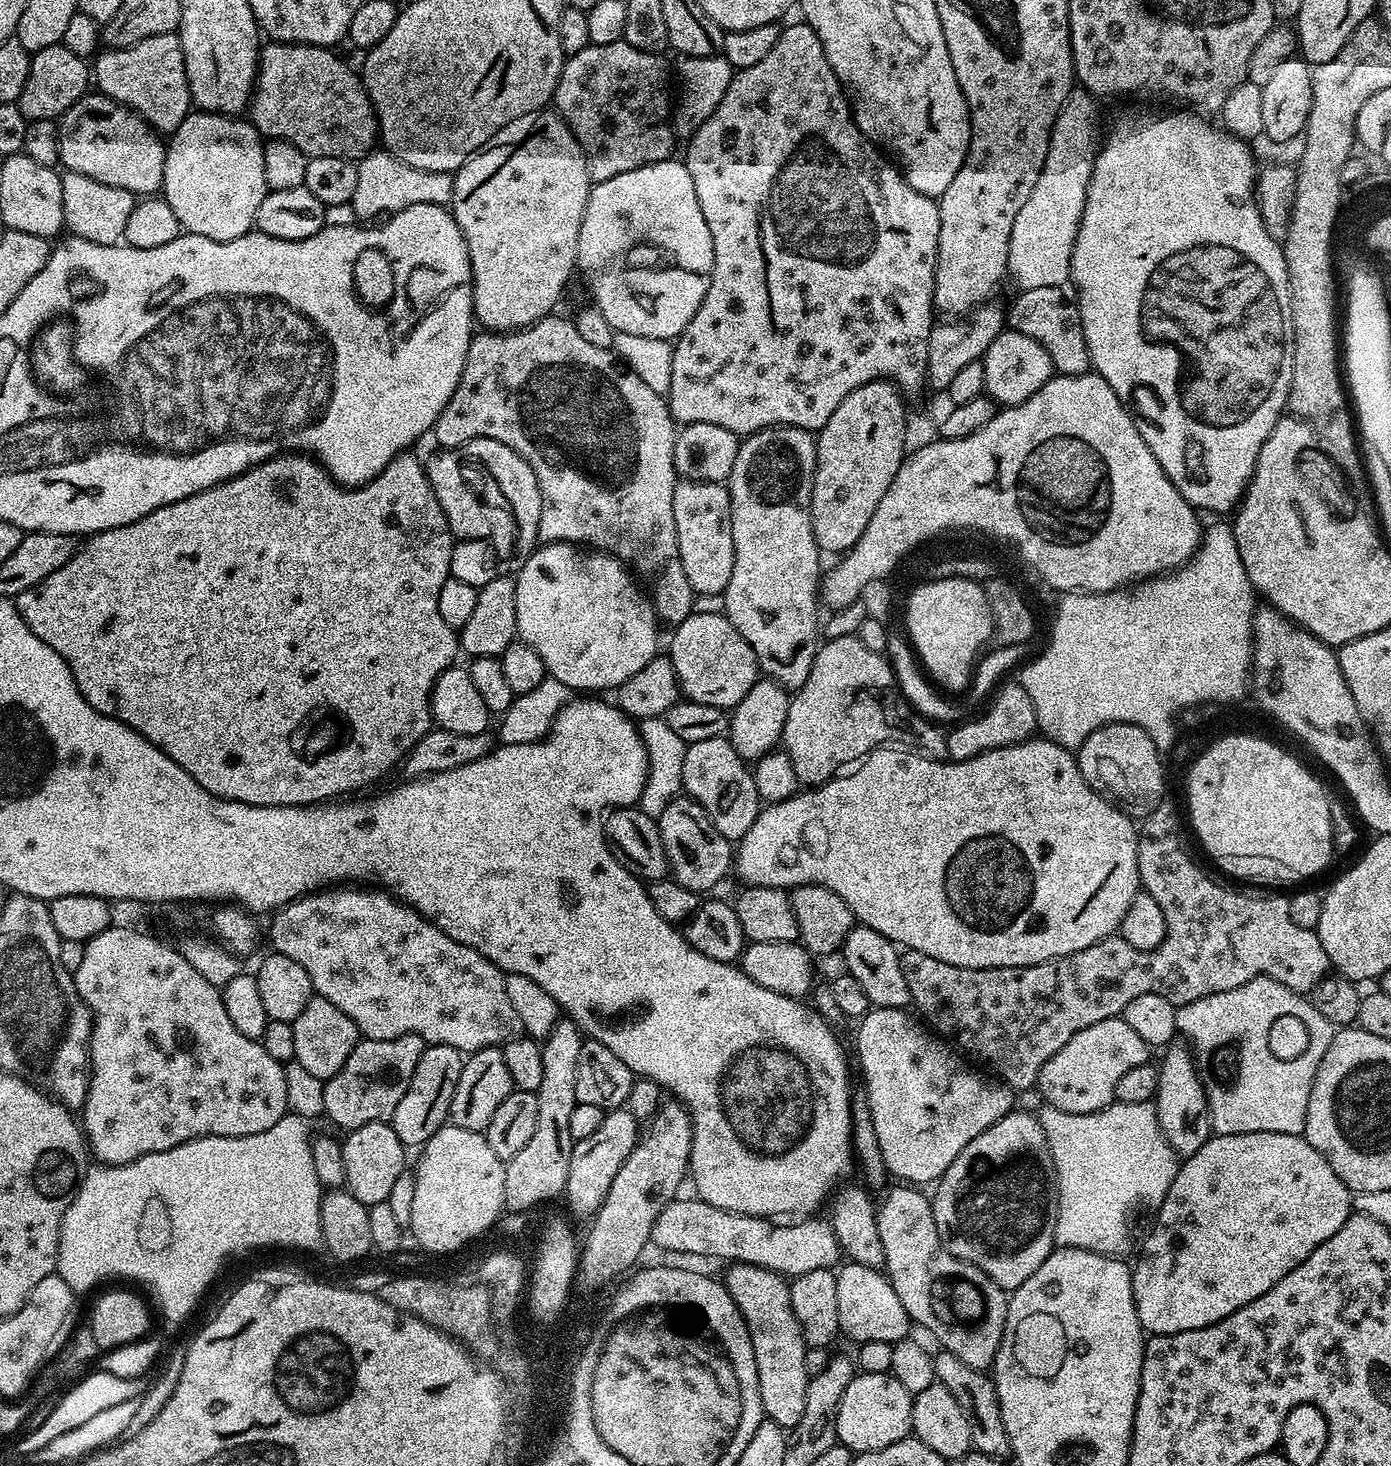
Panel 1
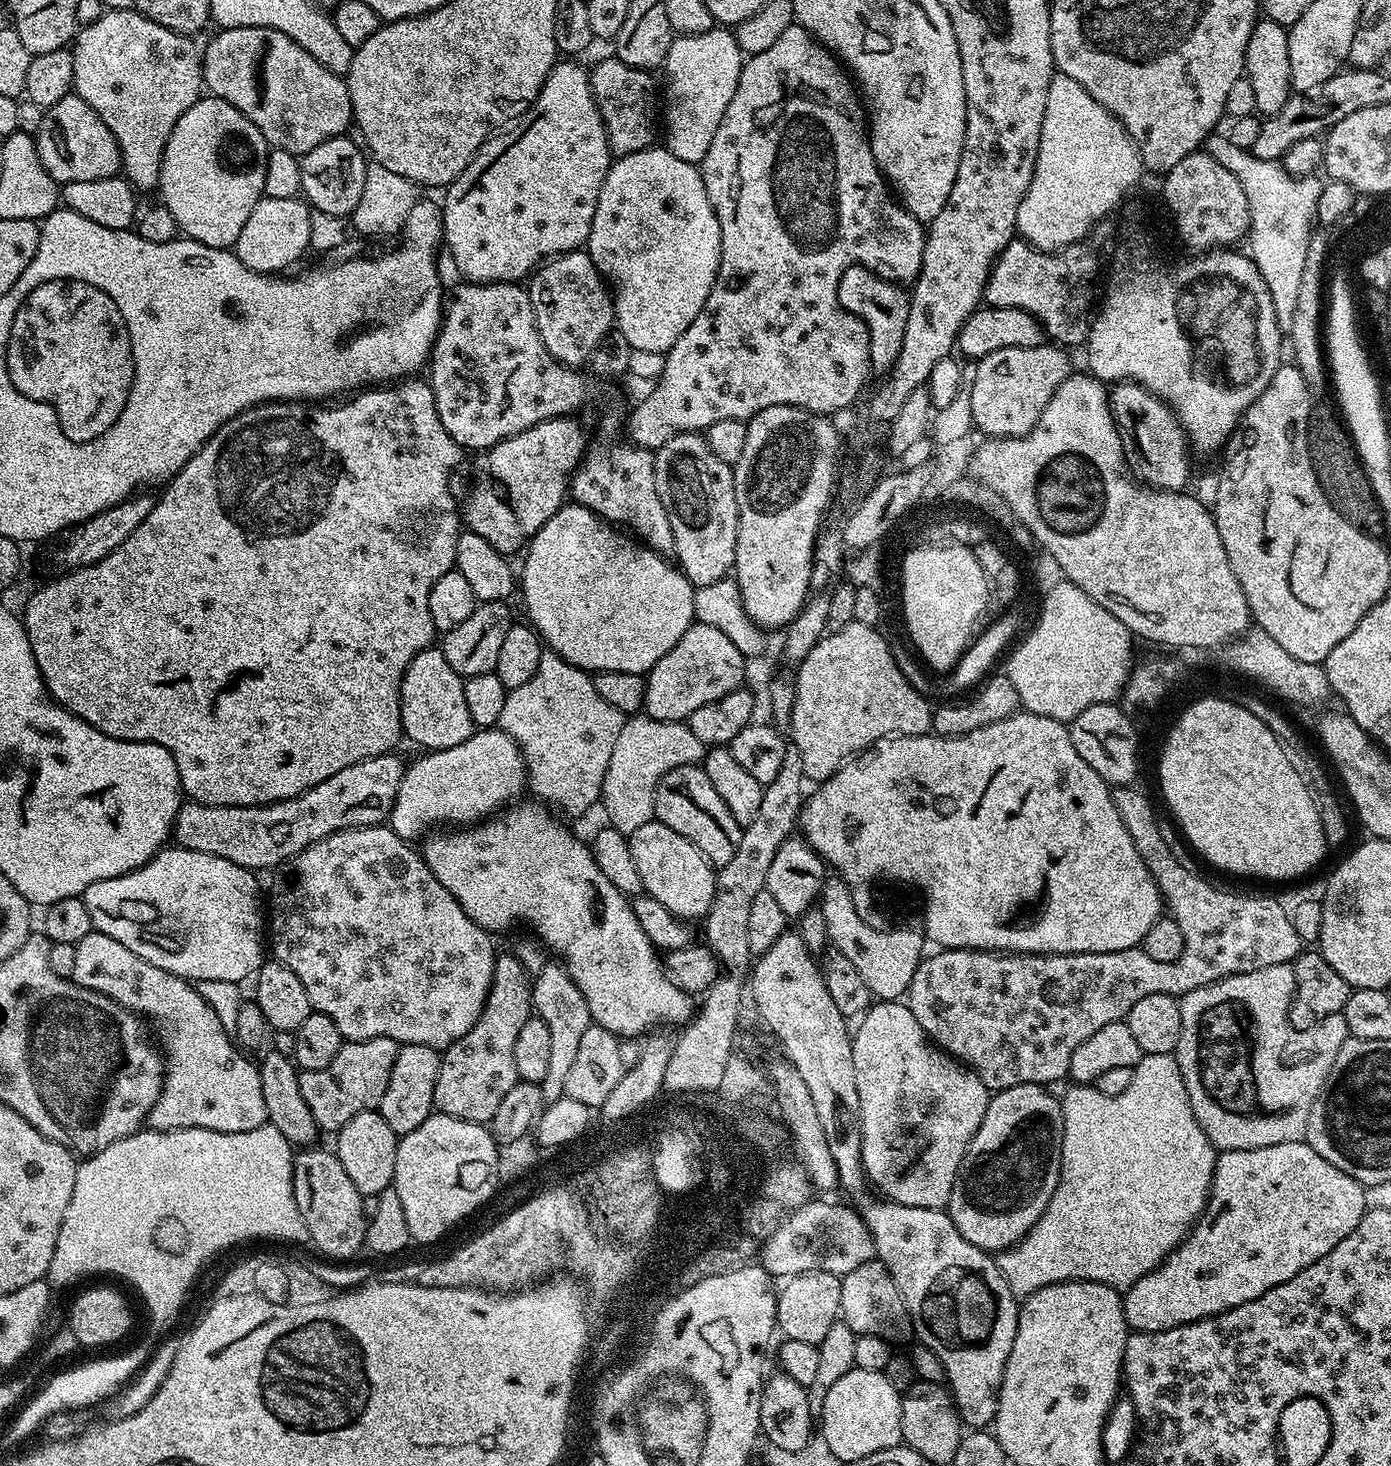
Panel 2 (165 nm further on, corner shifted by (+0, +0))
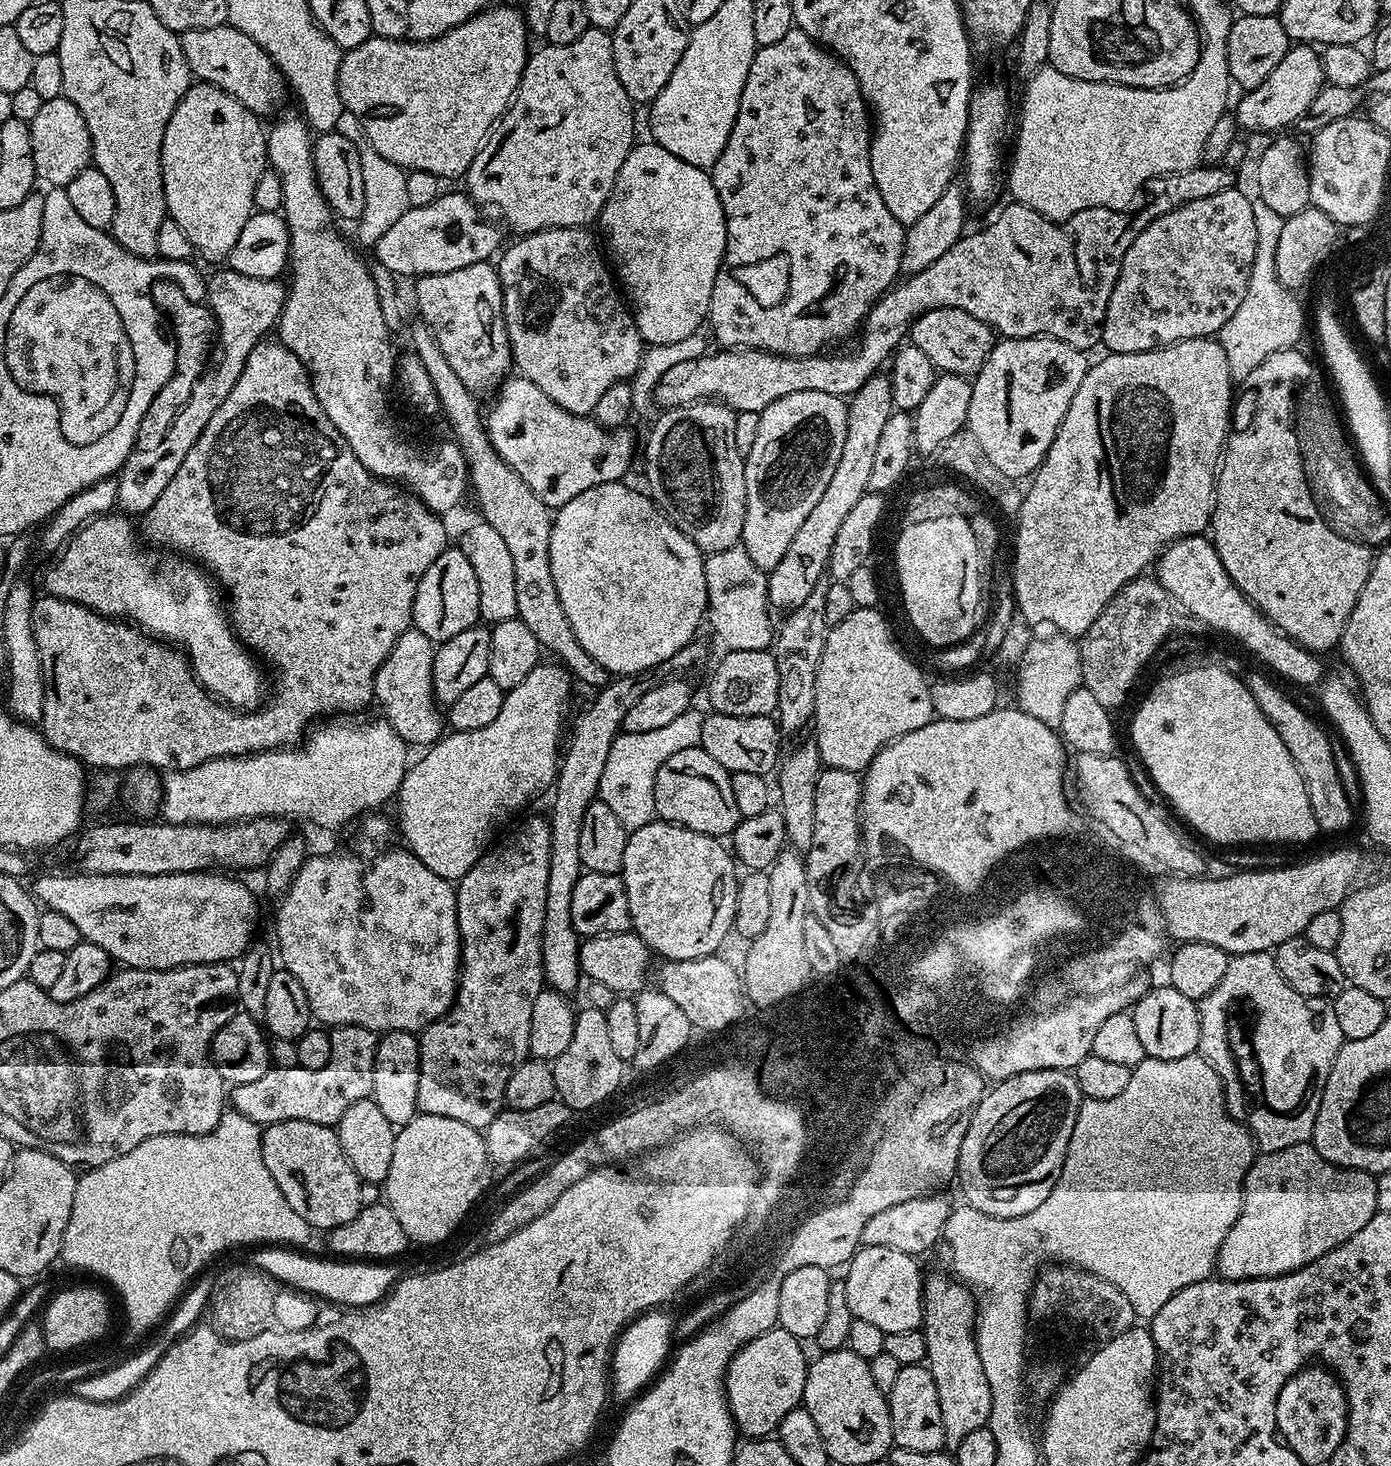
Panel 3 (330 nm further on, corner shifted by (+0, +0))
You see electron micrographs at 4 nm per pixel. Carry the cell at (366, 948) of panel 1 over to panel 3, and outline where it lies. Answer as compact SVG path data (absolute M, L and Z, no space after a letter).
M399 847L369 860L352 852L309 855L288 891L279 897L278 960L283 971L294 974L302 990L306 990L312 1019L321 1025L362 1026L377 1034L419 1034L435 1020L441 1020L456 1000L462 945L453 881L434 874L407 847Z

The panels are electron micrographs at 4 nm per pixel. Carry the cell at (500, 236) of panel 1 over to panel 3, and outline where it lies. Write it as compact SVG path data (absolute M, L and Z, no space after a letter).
M591 26L586 30L586 34L582 34L582 38L578 38L578 42L570 42L569 44L549 44L545 43L544 48L540 48L531 53L528 58L528 64L524 68L524 73L520 79L520 85L516 91L516 97L513 98L511 104L508 105L508 111L500 117L498 123L496 123L495 128L492 129L488 134L487 140L480 148L479 154L474 158L472 165L468 167L466 173L466 181L468 180L468 188L466 187L467 195L471 196L477 204L481 206L487 206L489 204L492 208L497 208L500 211L500 216L509 224L510 227L516 231L516 234L527 234L529 232L540 232L543 228L582 228L585 226L592 226L597 223L600 219L600 212L606 206L606 202L610 198L610 190L614 186L614 182L618 178L618 170L622 170L622 162L626 162L626 154L630 154L630 150L634 147L634 141L637 139L636 136L636 116L632 113L632 108L634 109L634 102L626 94L626 90L622 90L622 82L618 82L618 74L614 70L614 50L612 49L612 33L611 31L605 30L603 28L593 28Z

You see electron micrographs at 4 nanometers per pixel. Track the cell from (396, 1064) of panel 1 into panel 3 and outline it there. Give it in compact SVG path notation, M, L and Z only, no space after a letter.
M362 1026L333 1027L330 1038L330 1062L322 1070L305 1068L269 1068L258 1082L242 1082L230 1092L231 1111L250 1118L250 1122L267 1126L278 1122L318 1122L335 1126L354 1102L369 1099L374 1086L377 1033Z

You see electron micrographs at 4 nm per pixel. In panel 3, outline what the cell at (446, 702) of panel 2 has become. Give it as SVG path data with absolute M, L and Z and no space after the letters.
M416 627L405 628L402 638L394 644L394 650L376 675L375 701L379 704L383 719L404 740L405 744L431 746L446 732L446 716L436 699L432 671L437 645Z

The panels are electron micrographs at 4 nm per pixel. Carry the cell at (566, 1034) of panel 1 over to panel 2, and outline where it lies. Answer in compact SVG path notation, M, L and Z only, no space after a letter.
M546 962L532 980L532 1011L540 1016L542 1022L546 1022L546 1027L550 1029L550 1063L546 1078L539 1085L545 1101L548 1102L559 1100L564 1095L566 1074L578 1055L581 1039L586 1035L588 1027L593 1024L590 1006L586 1006L582 990L578 990L574 978L570 978L563 963L555 963Z

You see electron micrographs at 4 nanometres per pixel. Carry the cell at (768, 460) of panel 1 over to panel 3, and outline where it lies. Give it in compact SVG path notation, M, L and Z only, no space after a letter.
M802 390L802 394L786 394L786 398L778 398L778 402L770 402L759 413L758 435L754 438L754 446L744 456L744 477L746 478L746 522L740 535L742 547L754 566L758 567L765 574L772 571L782 562L782 554L790 550L790 542L794 542L794 534L798 534L802 522L810 518L810 510L818 506L818 498L822 498L822 493L826 491L826 486L830 486L830 477L834 475L834 470L838 466L838 457L842 455L842 442L846 442L846 418L848 417L848 405L843 399L834 394L822 394L818 390Z

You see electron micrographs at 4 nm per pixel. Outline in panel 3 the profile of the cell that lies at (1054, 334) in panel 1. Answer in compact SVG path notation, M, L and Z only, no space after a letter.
M930 310L915 317L910 325L910 343L918 346L918 350L922 350L926 358L930 358L936 369L941 373L965 378L975 377L997 342L997 333L990 326L986 326L986 322L978 322L974 314L966 314L966 310Z

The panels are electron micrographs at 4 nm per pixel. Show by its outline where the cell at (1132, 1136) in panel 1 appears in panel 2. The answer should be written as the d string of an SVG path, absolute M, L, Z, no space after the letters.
M1144 1054L1137 1062L1134 1069L1134 1082L1123 1094L1110 1098L1106 1094L1098 1094L1094 1086L1073 1083L1072 1088L1059 1097L1060 1109L1062 1110L1062 1154L1060 1155L1060 1177L1058 1186L1038 1222L1027 1232L1017 1244L1004 1249L995 1257L995 1262L1002 1270L1010 1290L1018 1298L1026 1298L1034 1294L1039 1288L1045 1288L1051 1284L1061 1284L1067 1280L1089 1280L1090 1282L1102 1282L1106 1286L1117 1290L1127 1290L1138 1278L1150 1274L1171 1254L1185 1236L1188 1235L1193 1224L1204 1213L1204 1205L1208 1203L1208 1191L1212 1188L1212 1175L1218 1149L1212 1145L1210 1138L1198 1126L1198 1118L1194 1118L1194 1110L1190 1106L1190 1098L1186 1094L1186 1082L1182 1082L1182 1070L1178 1070L1178 1062L1172 1054Z

